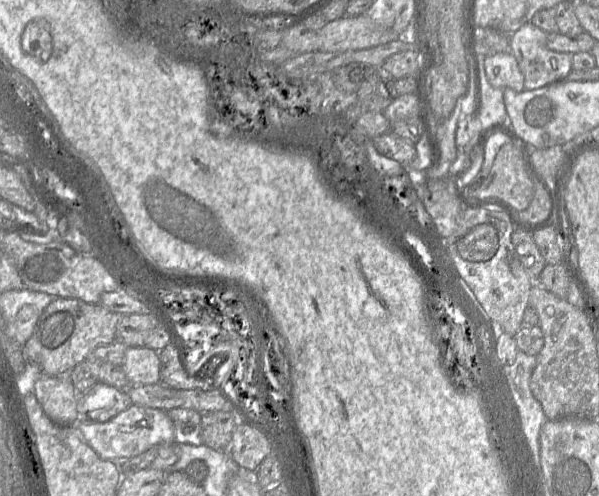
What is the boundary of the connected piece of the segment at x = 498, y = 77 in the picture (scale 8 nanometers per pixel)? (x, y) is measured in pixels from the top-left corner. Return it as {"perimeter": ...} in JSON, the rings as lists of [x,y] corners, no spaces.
{"perimeter":[[[501,52],[486,56],[484,61],[487,79],[496,88],[511,88],[522,92],[524,75],[511,52]]]}

